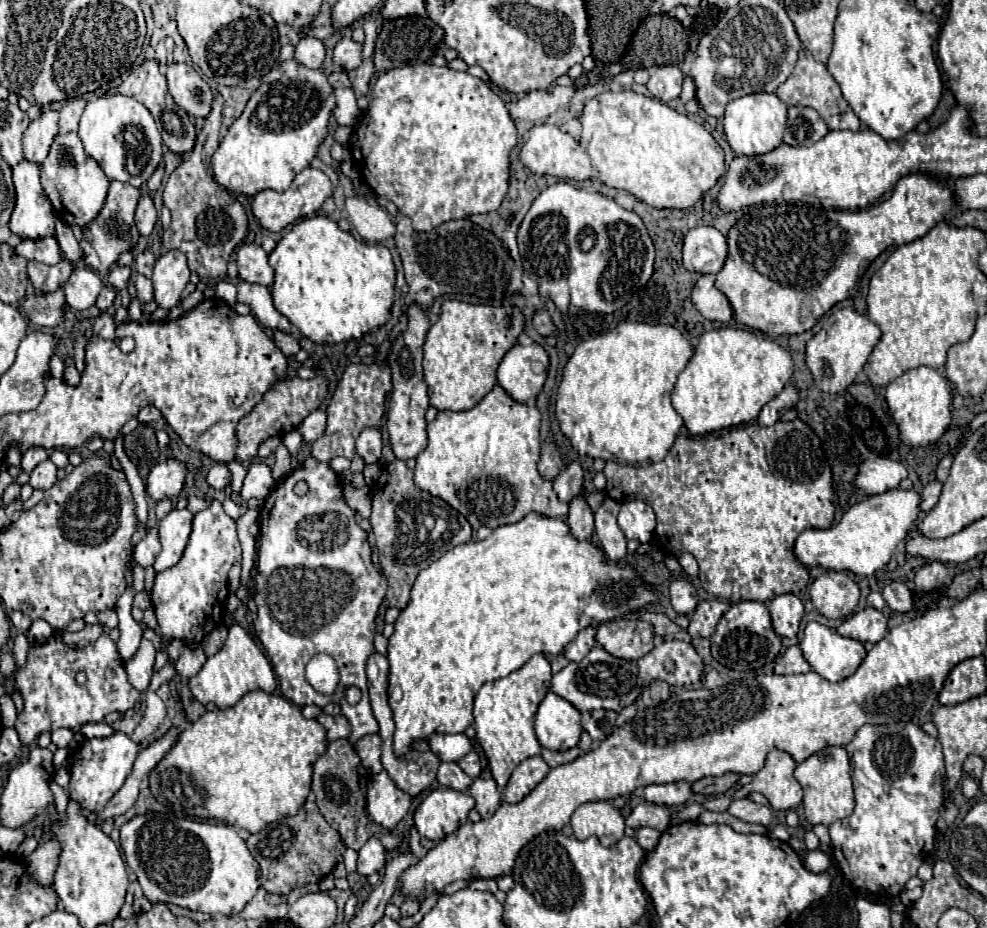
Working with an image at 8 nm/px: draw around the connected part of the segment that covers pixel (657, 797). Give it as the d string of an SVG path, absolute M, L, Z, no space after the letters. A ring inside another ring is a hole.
M679 780L675 784L651 784L645 786L645 800L661 806L683 806L691 798L691 784L687 780Z

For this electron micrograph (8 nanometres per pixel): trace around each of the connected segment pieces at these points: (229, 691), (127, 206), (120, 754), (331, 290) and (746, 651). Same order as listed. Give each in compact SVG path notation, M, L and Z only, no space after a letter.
M233 624L229 628L229 636L227 636L223 648L215 656L207 658L201 672L197 676L189 678L191 694L201 704L213 702L217 708L233 706L235 702L241 700L243 694L247 694L251 690L275 692L275 688L277 688L277 680L275 680L275 672L273 672L269 660L265 658L263 650L257 646L257 642L251 638L251 634L245 628L241 628L239 624Z
M111 182L105 206L101 210L101 214L95 218L95 224L91 224L87 228L87 232L83 232L83 240L81 240L81 250L85 254L85 264L91 266L93 270L97 270L99 274L107 274L109 268L115 264L117 256L125 250L131 250L137 240L139 240L139 232L135 228L133 222L133 214L137 208L137 202L141 198L139 188L127 184L127 182Z
M113 732L107 738L85 738L77 748L71 750L69 756L69 798L79 802L85 810L97 812L105 808L109 798L121 788L125 778L131 774L133 762L139 754L139 744L133 742L127 734L123 732Z
M323 214L295 222L269 254L269 266L275 270L271 288L275 308L315 344L361 340L391 316L395 302L391 252L379 244L357 242Z
M745 600L729 608L729 612L717 624L715 634L711 636L711 656L731 668L731 670L757 670L765 664L771 664L781 650L781 636L775 634L771 626L769 610L763 602Z

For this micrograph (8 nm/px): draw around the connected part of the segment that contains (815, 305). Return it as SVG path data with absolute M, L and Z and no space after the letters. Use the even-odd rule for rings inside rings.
M925 174L903 176L897 182L889 200L855 212L825 210L807 204L753 206L731 226L727 234L729 256L721 272L717 274L715 286L731 302L735 320L749 328L755 328L771 338L781 334L799 334L801 330L811 330L831 306L857 292L859 272L863 264L873 262L889 246L909 244L925 236L937 222L945 218L945 214L953 206L955 200L951 188ZM771 248L777 250L773 260L771 260Z

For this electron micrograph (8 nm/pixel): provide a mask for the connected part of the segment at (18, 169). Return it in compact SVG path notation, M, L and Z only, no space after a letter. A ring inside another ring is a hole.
M23 158L13 168L13 184L15 184L15 210L11 216L11 232L23 238L43 238L55 236L57 212L49 202L43 186L39 182L41 166Z

